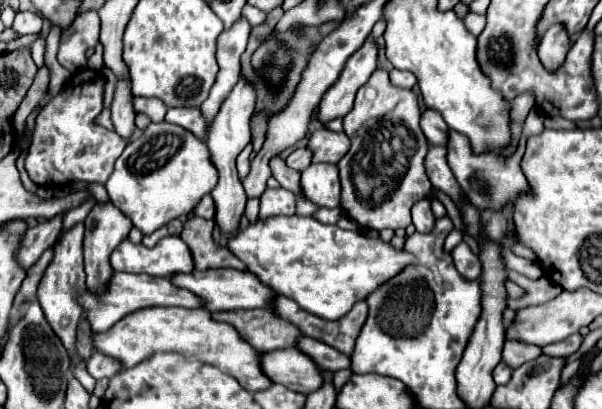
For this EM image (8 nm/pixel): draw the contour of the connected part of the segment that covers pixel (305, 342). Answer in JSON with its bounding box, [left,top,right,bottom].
[296,337,350,371]

